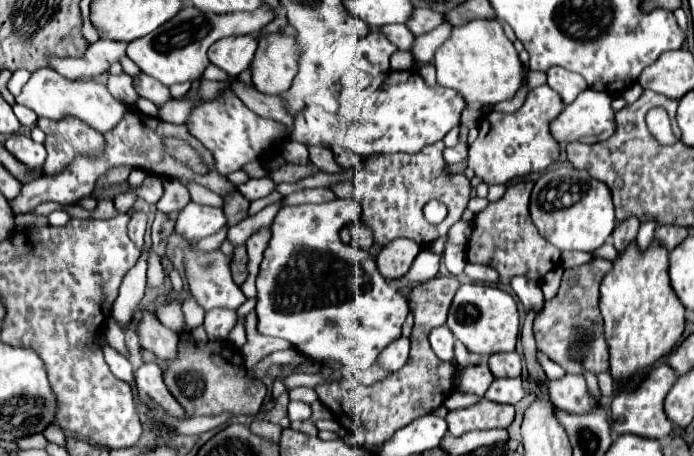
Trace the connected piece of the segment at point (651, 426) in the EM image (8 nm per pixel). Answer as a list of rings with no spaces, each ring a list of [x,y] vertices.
[[[658,364],[654,366],[644,378],[642,382],[626,392],[620,390],[610,404],[612,410],[612,430],[616,434],[634,434],[634,436],[642,436],[642,438],[652,438],[652,440],[662,440],[670,434],[672,424],[664,414],[664,398],[668,394],[668,390],[672,388],[672,384],[676,382],[676,374],[668,364]]]

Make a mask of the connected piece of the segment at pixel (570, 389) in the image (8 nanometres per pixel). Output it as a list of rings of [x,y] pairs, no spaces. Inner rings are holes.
[[[564,374],[558,380],[550,380],[548,394],[550,402],[558,408],[564,408],[566,412],[582,414],[592,408],[590,394],[582,374]]]

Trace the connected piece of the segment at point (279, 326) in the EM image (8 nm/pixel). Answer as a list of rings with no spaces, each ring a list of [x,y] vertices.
[[[332,200],[324,204],[302,204],[302,206],[284,206],[274,222],[272,222],[272,238],[268,248],[264,250],[264,260],[260,264],[260,272],[256,278],[258,290],[258,332],[274,338],[288,340],[298,352],[314,362],[334,360],[342,364],[342,368],[352,374],[362,386],[374,386],[382,382],[388,374],[374,374],[378,354],[394,340],[402,336],[402,324],[408,316],[408,304],[402,296],[404,286],[420,284],[438,274],[440,254],[422,250],[410,272],[402,280],[388,280],[384,278],[378,268],[376,260],[370,252],[344,244],[340,240],[340,230],[356,220],[360,220],[360,202],[358,200]]]

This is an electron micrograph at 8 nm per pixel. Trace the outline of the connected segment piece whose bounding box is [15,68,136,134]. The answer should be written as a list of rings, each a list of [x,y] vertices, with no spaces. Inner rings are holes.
[[[42,68],[36,70],[30,78],[30,82],[22,88],[22,92],[15,98],[16,103],[32,108],[38,116],[50,118],[50,120],[62,120],[68,116],[80,118],[86,122],[90,128],[98,132],[110,132],[128,110],[136,110],[136,106],[128,106],[120,100],[116,100],[102,82],[98,80],[68,80],[60,76],[52,68]]]

